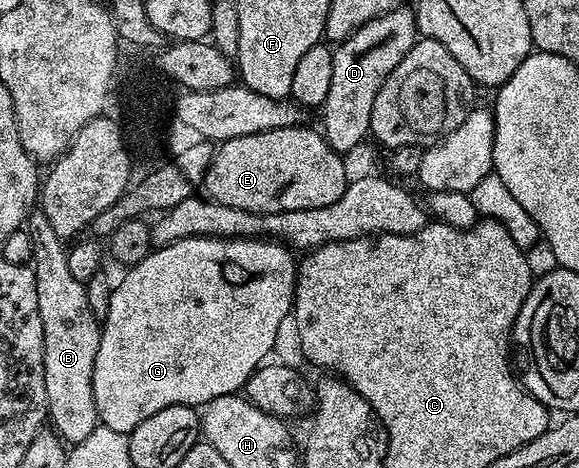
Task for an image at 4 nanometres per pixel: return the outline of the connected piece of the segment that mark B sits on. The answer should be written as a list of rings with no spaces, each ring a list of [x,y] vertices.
[[[34,210],[27,215],[24,231],[32,242],[32,267],[36,278],[36,294],[44,342],[44,390],[48,420],[53,431],[57,432],[67,445],[73,446],[84,441],[84,438],[100,425],[94,397],[94,363],[96,350],[100,350],[102,325],[94,316],[91,306],[88,306],[85,283],[77,281],[68,268],[67,245],[62,245],[65,244],[63,237],[58,236],[56,230],[52,230],[52,222],[48,222],[42,211]]]

